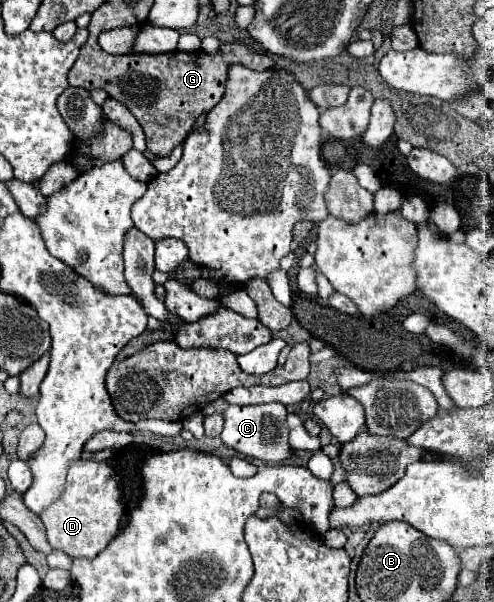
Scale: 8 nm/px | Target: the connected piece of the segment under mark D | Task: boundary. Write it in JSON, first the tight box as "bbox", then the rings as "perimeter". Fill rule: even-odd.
{"bbox":[40,459,124,557],"perimeter":[[[78,459],[78,461],[74,461],[70,465],[62,497],[56,503],[52,503],[48,509],[44,509],[42,515],[40,515],[40,519],[46,525],[48,543],[54,549],[64,551],[70,557],[96,557],[100,551],[106,549],[106,545],[116,535],[116,531],[120,527],[122,513],[124,513],[124,507],[122,507],[122,501],[120,501],[120,485],[118,485],[118,477],[116,477],[114,469],[106,461],[96,463],[96,461]]]}

